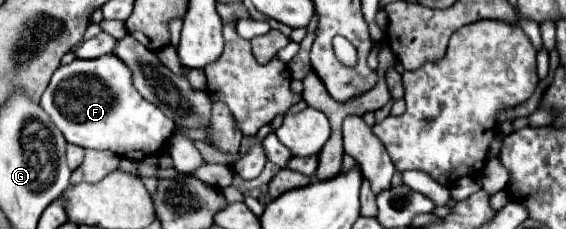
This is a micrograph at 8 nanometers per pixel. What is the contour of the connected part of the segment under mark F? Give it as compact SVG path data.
M116 55L92 61L74 59L68 65L60 65L40 105L68 143L84 149L108 149L128 159L158 155L176 127L172 119L134 89L130 69Z

